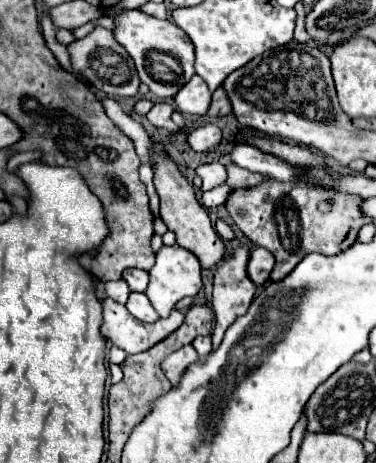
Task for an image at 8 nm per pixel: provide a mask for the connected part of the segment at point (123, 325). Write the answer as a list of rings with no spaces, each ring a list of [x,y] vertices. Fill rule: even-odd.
[[[104,298],[102,308],[104,322],[100,332],[104,340],[128,354],[138,354],[152,348],[156,342],[172,334],[184,320],[184,312],[172,310],[168,318],[160,318],[154,324],[144,324],[136,320],[124,304],[116,304],[112,298]]]

